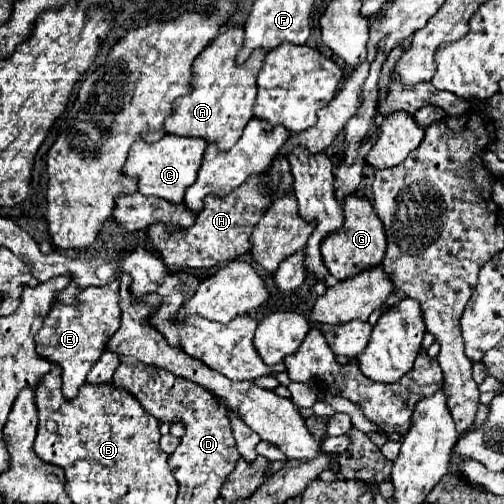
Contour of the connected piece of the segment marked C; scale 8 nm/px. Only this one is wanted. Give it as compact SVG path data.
M165 134L159 142L147 144L145 140L139 140L137 144L131 146L129 158L123 166L125 174L137 176L139 178L139 190L143 194L153 194L159 198L165 198L173 204L183 202L185 190L195 182L197 172L203 164L207 140L203 138L191 138L191 136L175 136L175 134Z

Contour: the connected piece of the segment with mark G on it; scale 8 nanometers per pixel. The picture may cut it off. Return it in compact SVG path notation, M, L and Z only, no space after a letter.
M349 194L343 200L343 214L345 214L345 224L343 228L331 232L329 236L323 238L321 242L321 256L323 262L329 270L331 276L335 276L337 280L345 280L355 276L361 270L367 270L371 266L381 264L383 256L385 256L385 232L383 232L383 224L379 220L379 216L375 214L371 202L367 196L357 196L357 194Z

